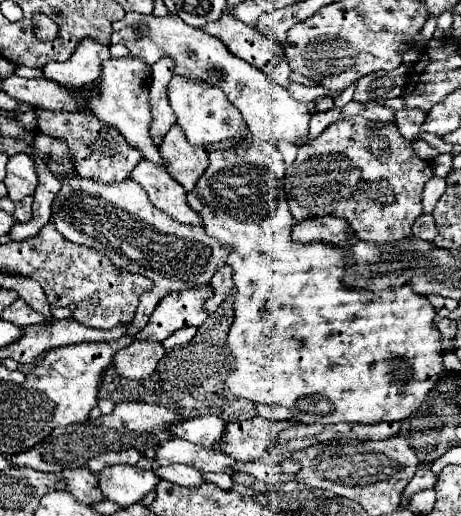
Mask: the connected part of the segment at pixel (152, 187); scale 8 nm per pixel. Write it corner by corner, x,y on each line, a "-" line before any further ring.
141,160
131,172
131,178
145,188
155,208
163,210
165,214
183,224
201,226
203,220
199,220
199,214
187,204
183,188
179,188
179,184
175,184
175,180
163,168

